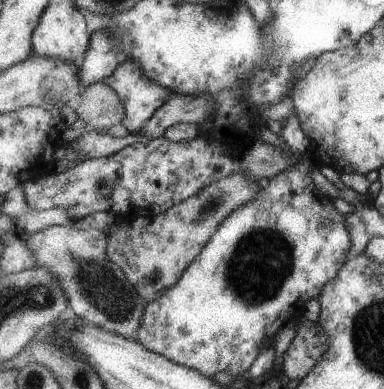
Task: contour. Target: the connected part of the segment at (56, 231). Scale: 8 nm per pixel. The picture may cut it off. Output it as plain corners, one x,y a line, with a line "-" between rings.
78,221
65,226
53,225
27,236
30,247
36,250
36,266
50,268
62,282
70,300
70,312
109,332
138,340
149,302
137,292
123,269
108,259
107,237
106,231
81,228

